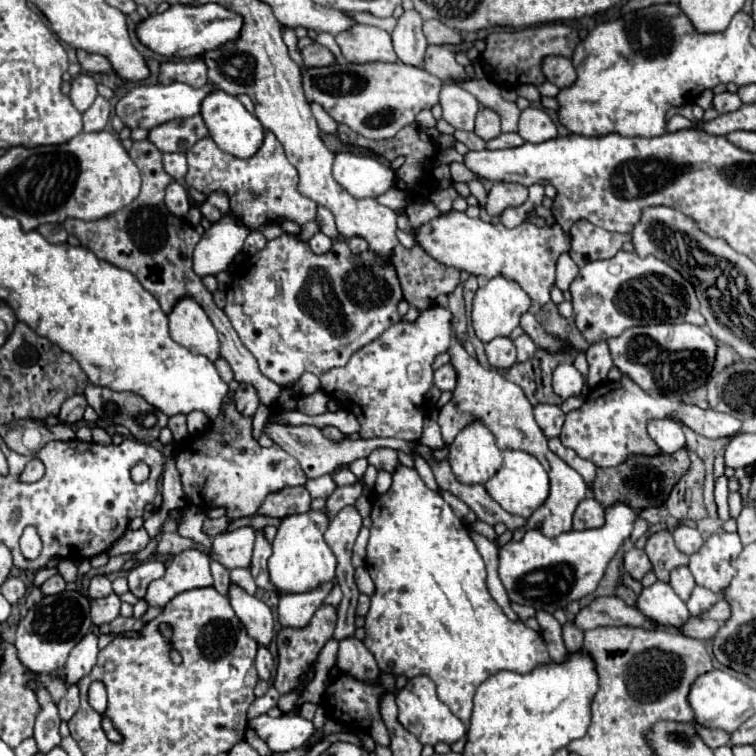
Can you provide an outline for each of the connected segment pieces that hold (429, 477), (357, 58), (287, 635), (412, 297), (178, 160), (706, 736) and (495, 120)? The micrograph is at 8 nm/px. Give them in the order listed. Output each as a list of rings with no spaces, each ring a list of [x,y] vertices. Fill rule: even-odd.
[[[411,454],[411,458],[413,458],[413,462],[415,462],[415,470],[419,472],[419,476],[423,478],[423,482],[431,488],[431,490],[435,490],[437,492],[437,482],[435,482],[435,476],[433,476],[433,470],[431,470],[431,466],[425,462],[425,458],[423,456],[419,456],[419,454]]]
[[[357,24],[347,32],[335,36],[335,42],[341,48],[341,54],[347,62],[367,64],[367,62],[395,62],[397,54],[393,52],[391,36],[375,26]]]
[[[321,606],[311,622],[305,628],[283,628],[277,634],[277,648],[279,648],[279,666],[277,666],[277,676],[275,676],[275,688],[281,694],[295,692],[301,684],[301,676],[309,672],[309,668],[315,664],[323,644],[333,636],[335,630],[335,620],[337,620],[337,610],[333,606]]]
[[[415,244],[415,248],[411,248],[411,250],[397,246],[395,256],[393,256],[393,266],[397,270],[397,276],[399,276],[399,282],[403,288],[403,298],[417,310],[427,310],[427,306],[433,300],[437,300],[437,296],[451,294],[455,290],[455,286],[459,284],[459,270],[435,262],[429,254],[425,254],[425,250],[419,244]]]
[[[183,152],[177,154],[163,154],[163,168],[169,176],[173,176],[177,182],[183,182],[187,174],[187,160]]]
[[[697,726],[697,732],[699,732],[699,736],[705,740],[705,744],[709,748],[719,748],[719,746],[725,746],[729,742],[729,734],[723,732],[723,730],[711,730],[711,728]]]
[[[483,108],[477,112],[477,120],[475,120],[475,130],[473,130],[479,138],[483,140],[493,140],[495,136],[501,134],[501,126],[499,126],[499,116],[489,110]]]

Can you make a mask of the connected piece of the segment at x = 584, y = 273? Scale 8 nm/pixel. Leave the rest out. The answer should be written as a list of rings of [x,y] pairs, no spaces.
[[[619,250],[609,260],[593,260],[585,264],[577,278],[571,282],[571,296],[573,296],[573,312],[575,312],[575,326],[583,334],[583,338],[589,344],[609,340],[619,336],[623,330],[633,326],[645,326],[645,324],[681,324],[689,322],[695,326],[703,326],[705,320],[699,312],[699,302],[695,296],[693,286],[669,264],[663,260],[657,260],[655,256],[639,258],[635,252]]]

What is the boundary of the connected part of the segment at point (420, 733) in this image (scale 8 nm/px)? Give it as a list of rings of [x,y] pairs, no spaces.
[[[415,676],[407,682],[403,690],[397,692],[397,706],[399,706],[399,722],[419,738],[421,744],[431,744],[435,746],[437,742],[447,742],[453,744],[459,738],[465,736],[467,728],[465,724],[437,698],[435,684],[429,676]]]

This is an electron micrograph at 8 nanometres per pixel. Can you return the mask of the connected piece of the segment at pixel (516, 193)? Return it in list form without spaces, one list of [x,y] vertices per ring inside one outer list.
[[[497,182],[487,194],[487,204],[485,210],[489,216],[501,216],[503,210],[507,208],[517,208],[523,204],[523,186],[521,184],[507,184],[507,182]]]

